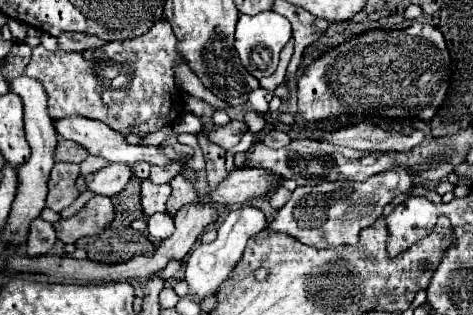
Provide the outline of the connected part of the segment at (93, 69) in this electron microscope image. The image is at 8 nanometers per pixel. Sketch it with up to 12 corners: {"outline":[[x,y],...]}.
{"outline":[[166,20],[102,52],[34,48],[50,118],[128,136],[182,112]]}

